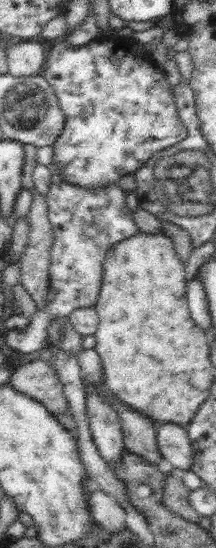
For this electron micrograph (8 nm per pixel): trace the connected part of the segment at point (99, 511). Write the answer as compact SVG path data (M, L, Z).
M97 490L92 494L90 498L90 504L92 504L92 514L95 521L99 525L103 525L108 532L123 532L127 530L127 512L125 508L121 506L120 500L116 496L111 496L106 490Z

